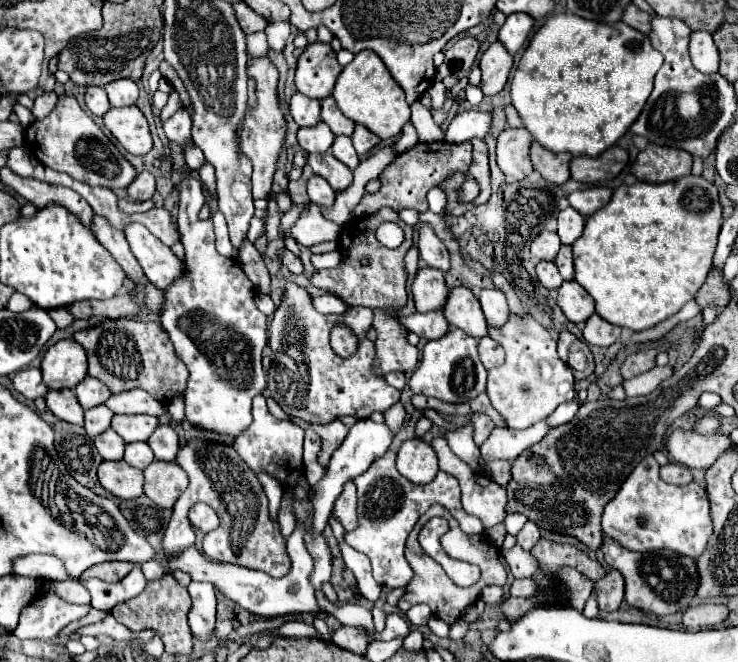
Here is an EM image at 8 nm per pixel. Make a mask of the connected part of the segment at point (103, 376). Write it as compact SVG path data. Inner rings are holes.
M139 318L105 320L99 326L75 332L73 338L85 348L89 360L89 376L101 380L113 394L143 388L161 404L183 396L187 388L189 372L177 356L173 356L173 344L159 322L143 322Z

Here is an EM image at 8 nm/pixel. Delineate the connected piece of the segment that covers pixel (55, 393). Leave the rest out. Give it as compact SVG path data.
M51 390L45 396L47 408L63 422L83 426L83 408L77 404L73 390Z

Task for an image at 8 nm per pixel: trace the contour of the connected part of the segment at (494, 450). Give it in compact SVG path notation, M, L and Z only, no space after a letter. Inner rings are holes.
M541 420L533 424L527 430L513 430L513 428L495 428L491 436L481 446L481 456L485 462L489 460L509 460L513 462L517 454L521 454L525 448L539 442L549 432L549 422Z

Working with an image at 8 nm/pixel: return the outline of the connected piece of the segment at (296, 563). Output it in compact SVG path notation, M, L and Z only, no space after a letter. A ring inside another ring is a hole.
M295 528L295 532L286 541L286 549L291 559L291 570L283 578L271 578L263 572L249 570L245 566L229 564L229 562L213 562L207 560L203 554L197 552L197 548L187 548L177 560L169 560L171 570L185 570L191 574L193 580L199 582L211 582L223 596L231 598L241 608L257 614L257 616L285 616L293 612L319 612L315 592L309 584L309 572L313 568L313 558L309 556L303 540L301 540L301 528Z

